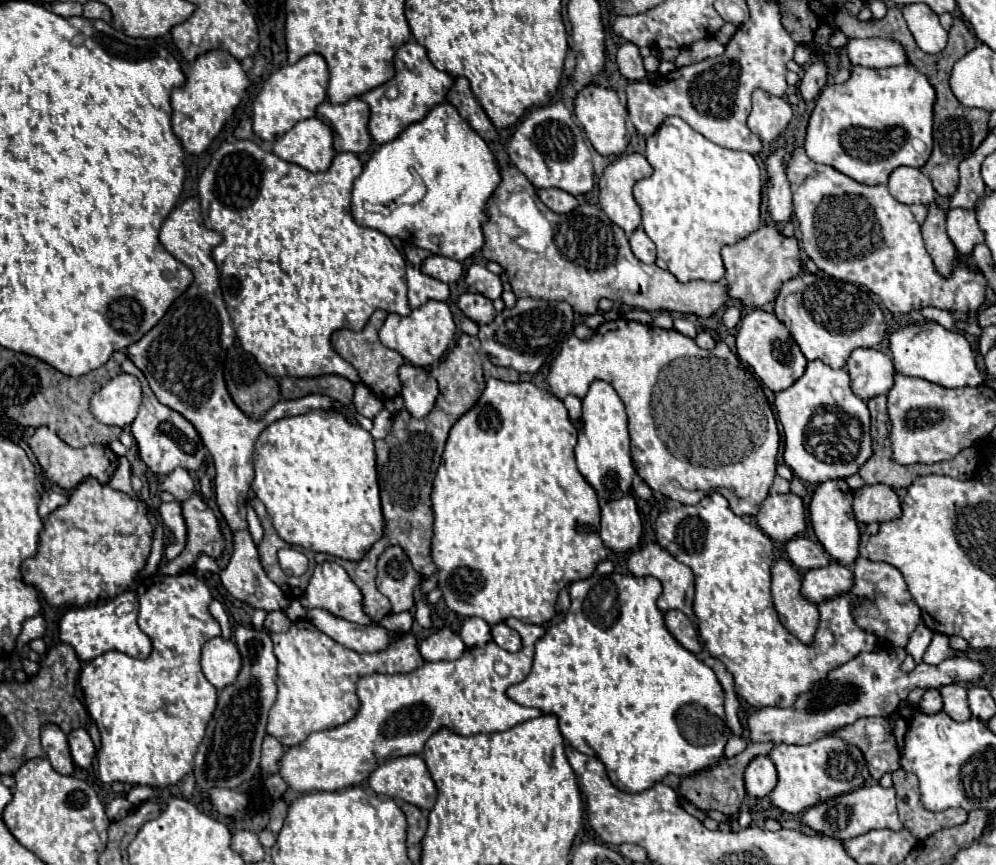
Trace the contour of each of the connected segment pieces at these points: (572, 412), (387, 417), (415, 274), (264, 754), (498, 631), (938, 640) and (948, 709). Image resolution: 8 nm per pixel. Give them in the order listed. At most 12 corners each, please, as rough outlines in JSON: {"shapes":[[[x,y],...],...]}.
{"shapes":[[[573,395],[563,399],[571,421],[581,415],[581,401]],[[379,411],[373,419],[371,435],[381,439],[389,433],[391,413]],[[407,265],[411,309],[447,301],[449,287]],[[275,737],[263,739],[261,769],[277,773],[277,759],[283,753]],[[503,623],[491,627],[499,647],[515,653],[523,647],[519,633]],[[935,633],[923,661],[937,665],[951,657],[949,637]],[[961,685],[939,689],[943,711],[955,721],[967,721],[967,691]]]}

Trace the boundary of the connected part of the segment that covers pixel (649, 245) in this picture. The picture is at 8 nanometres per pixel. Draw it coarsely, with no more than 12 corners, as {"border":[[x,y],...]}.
{"border":[[641,227],[629,235],[639,261],[655,263],[655,243]]}

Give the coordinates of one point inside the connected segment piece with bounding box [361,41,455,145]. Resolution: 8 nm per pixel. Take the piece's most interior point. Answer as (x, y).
(420, 86)

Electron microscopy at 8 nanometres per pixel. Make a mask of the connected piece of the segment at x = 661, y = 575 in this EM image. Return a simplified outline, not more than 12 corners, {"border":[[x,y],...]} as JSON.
{"border":[[659,543],[631,551],[627,569],[661,581],[661,611],[677,609],[689,619],[693,573]]}

